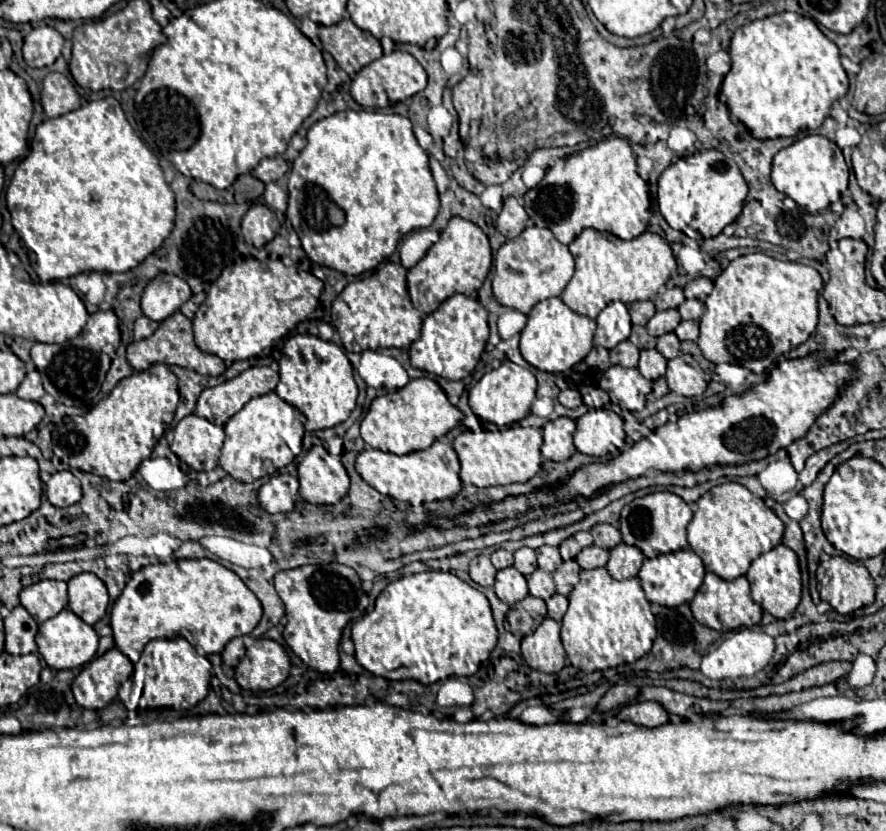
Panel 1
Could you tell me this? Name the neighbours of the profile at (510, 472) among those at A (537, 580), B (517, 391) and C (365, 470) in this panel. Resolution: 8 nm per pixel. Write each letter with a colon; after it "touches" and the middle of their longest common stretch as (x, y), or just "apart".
A: apart
B: touches (509, 424)
C: touches (459, 462)

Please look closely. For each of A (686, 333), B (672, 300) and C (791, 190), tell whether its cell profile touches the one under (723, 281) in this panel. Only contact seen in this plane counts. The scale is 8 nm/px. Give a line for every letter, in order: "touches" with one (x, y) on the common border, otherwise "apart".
A: touches (698, 331)
B: apart
C: apart

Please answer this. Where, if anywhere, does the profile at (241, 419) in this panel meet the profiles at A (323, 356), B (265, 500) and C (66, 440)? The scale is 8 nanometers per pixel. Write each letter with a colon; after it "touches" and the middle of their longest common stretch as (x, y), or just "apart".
A: touches (293, 407)
B: touches (272, 474)
C: apart

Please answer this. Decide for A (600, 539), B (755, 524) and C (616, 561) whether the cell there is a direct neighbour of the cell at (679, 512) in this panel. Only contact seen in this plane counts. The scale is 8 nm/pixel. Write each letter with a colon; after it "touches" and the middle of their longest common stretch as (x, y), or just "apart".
A: touches (621, 533)
B: touches (687, 526)
C: touches (635, 547)

